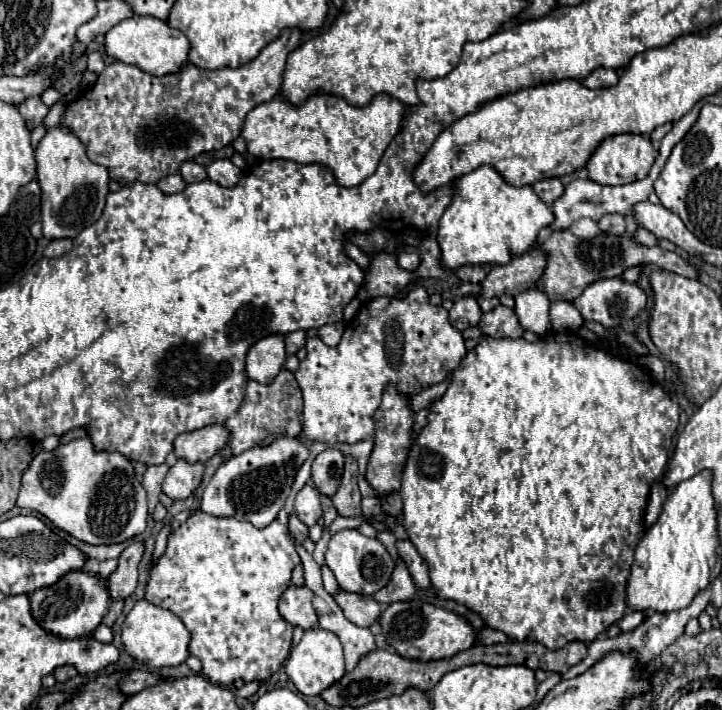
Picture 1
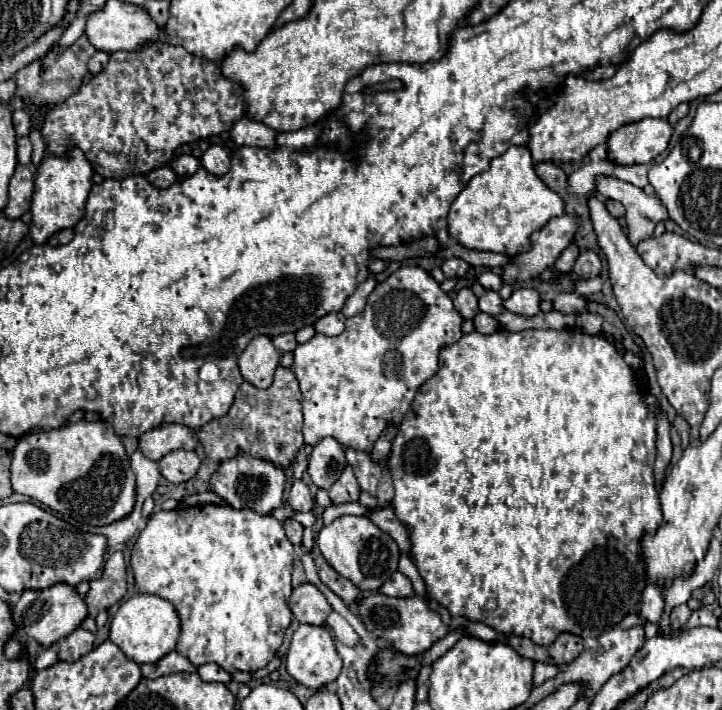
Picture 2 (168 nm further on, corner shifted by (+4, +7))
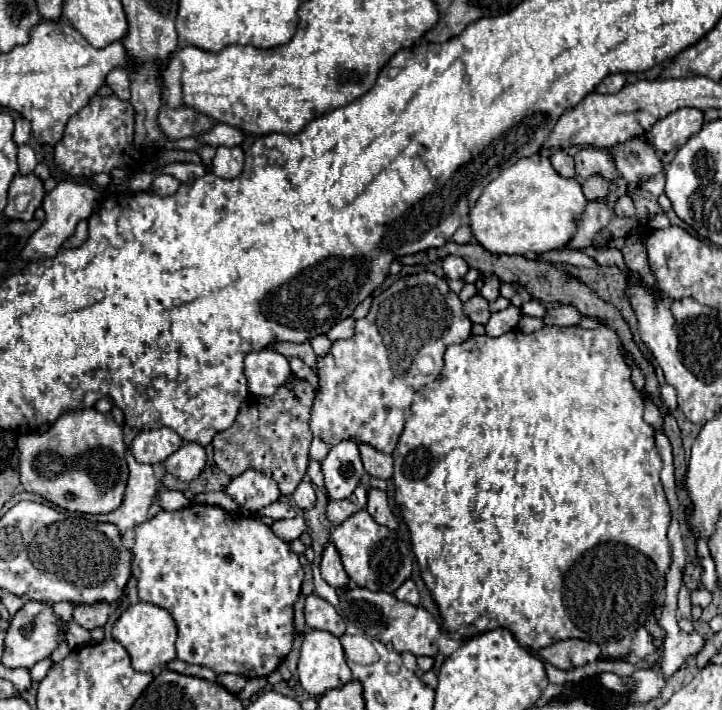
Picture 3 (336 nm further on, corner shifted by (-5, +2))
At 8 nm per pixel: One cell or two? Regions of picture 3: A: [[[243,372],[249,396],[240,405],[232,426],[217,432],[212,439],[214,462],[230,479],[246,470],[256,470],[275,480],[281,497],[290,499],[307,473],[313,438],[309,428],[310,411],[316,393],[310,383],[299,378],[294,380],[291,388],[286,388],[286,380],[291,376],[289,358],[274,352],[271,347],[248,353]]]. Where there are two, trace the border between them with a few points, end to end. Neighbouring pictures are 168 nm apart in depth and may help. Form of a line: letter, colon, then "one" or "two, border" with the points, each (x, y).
A: two, border (284, 385), (281, 385), (269, 396), (249, 395)

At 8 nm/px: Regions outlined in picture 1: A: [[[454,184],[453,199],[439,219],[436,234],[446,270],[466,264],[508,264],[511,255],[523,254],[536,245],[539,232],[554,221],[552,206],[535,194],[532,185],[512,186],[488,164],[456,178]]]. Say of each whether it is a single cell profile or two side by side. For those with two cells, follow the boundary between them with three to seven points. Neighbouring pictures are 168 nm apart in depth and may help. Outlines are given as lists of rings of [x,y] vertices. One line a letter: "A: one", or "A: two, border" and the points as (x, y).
A: one

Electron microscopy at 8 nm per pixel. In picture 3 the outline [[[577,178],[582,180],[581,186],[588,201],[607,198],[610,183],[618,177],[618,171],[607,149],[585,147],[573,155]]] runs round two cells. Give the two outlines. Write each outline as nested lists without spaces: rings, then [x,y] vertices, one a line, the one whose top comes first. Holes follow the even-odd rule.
[[[585,147],[573,155],[577,178],[586,180],[589,176],[601,175],[610,183],[618,177],[618,171],[607,149]]]
[[[594,175],[581,183],[584,196],[588,201],[607,198],[610,182],[604,179],[604,176]]]

